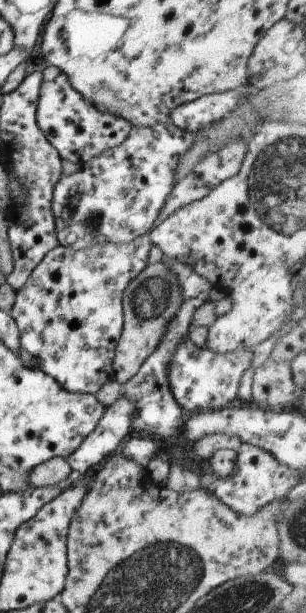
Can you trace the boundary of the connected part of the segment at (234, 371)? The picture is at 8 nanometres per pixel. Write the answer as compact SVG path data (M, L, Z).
M187 334L179 343L175 355L171 357L171 367L169 367L171 393L178 405L191 413L223 409L238 397L241 377L244 370L252 365L252 359L253 350L251 349L239 348L225 354L215 353L211 349L196 344L190 338L190 334Z

